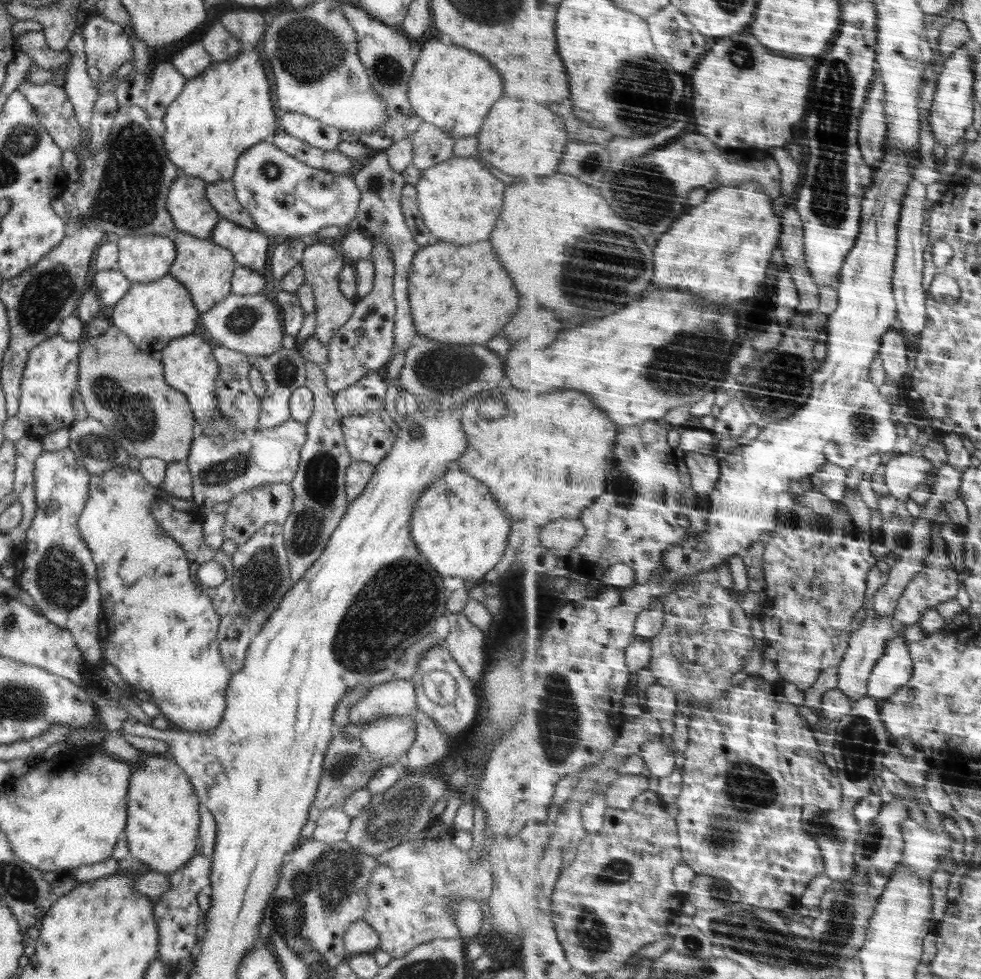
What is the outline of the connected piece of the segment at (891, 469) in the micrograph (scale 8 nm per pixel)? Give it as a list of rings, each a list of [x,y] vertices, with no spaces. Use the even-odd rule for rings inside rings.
[[[911,452],[909,454],[898,454],[885,467],[888,486],[891,488],[891,494],[896,498],[908,502],[912,492],[918,490],[922,484],[928,481],[930,470],[935,464],[920,452]]]

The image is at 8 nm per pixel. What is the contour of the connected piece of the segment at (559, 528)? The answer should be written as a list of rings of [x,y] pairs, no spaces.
[[[564,518],[543,527],[541,542],[556,551],[564,560],[587,535],[587,525],[581,519]]]

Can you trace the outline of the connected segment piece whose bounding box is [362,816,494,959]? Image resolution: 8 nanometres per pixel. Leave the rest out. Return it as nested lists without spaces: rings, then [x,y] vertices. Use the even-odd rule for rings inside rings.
[[[440,818],[429,823],[410,840],[389,848],[377,858],[377,865],[370,877],[366,894],[369,907],[362,919],[379,936],[379,951],[388,952],[392,959],[402,958],[414,947],[436,939],[458,938],[459,931],[451,911],[458,899],[487,901],[494,884],[493,874],[487,863],[475,861],[469,851],[463,851],[453,843],[455,828],[444,825]]]

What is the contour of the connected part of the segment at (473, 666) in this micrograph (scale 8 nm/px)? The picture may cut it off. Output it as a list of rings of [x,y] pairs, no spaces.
[[[446,613],[450,630],[442,643],[452,659],[470,680],[478,680],[484,672],[484,634],[462,613]]]

